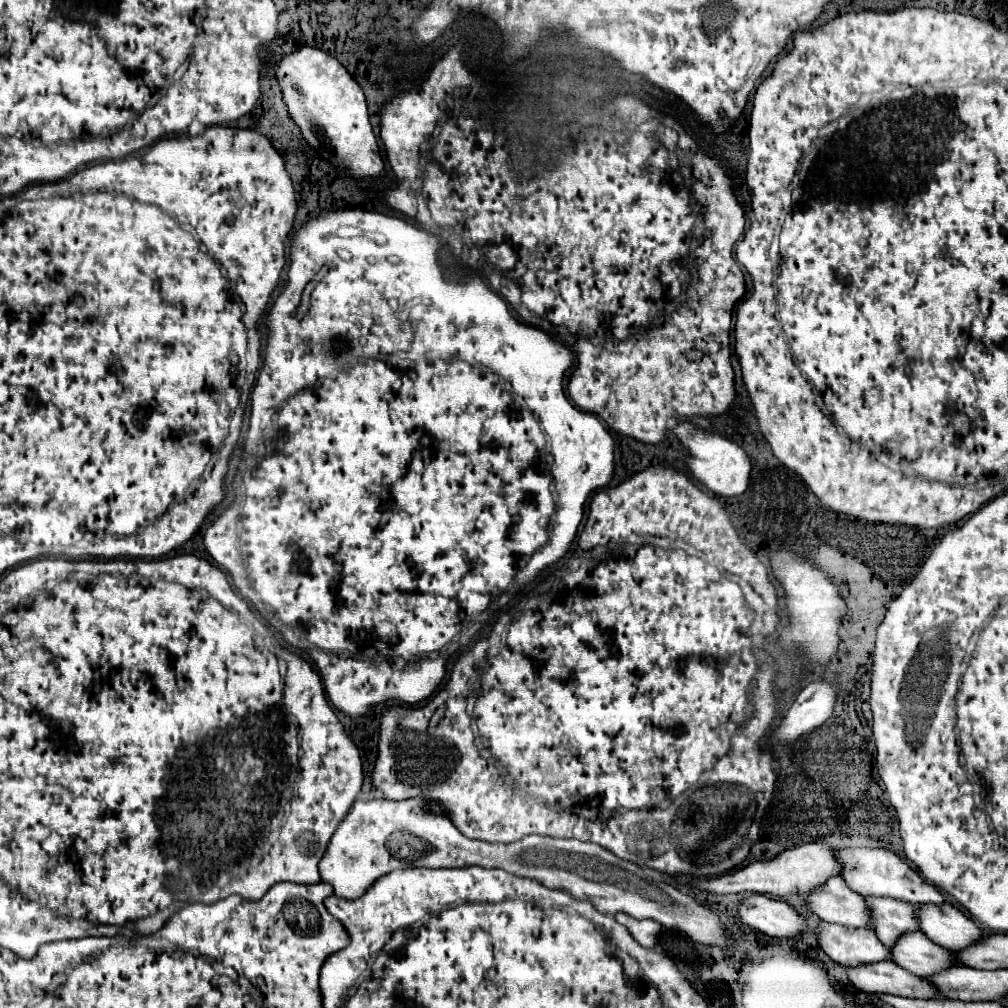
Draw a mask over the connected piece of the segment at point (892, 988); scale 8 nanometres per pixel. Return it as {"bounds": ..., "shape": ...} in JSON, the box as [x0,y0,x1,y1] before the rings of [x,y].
{"bounds":[846,960,938,998],"shape":[[[882,960],[876,964],[860,964],[856,968],[846,966],[848,980],[854,988],[866,992],[866,994],[894,994],[894,996],[906,996],[906,998],[922,998],[922,996],[938,996],[924,980],[922,976],[910,974],[908,970],[896,966],[890,960]]]}

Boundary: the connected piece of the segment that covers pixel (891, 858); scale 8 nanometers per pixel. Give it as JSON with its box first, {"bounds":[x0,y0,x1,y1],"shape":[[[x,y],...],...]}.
{"bounds":[834,848,944,904],"shape":[[[844,848],[834,850],[842,866],[842,878],[848,888],[860,892],[862,896],[892,896],[910,904],[942,904],[944,896],[938,888],[928,884],[916,870],[912,870],[900,856],[884,848]]]}

